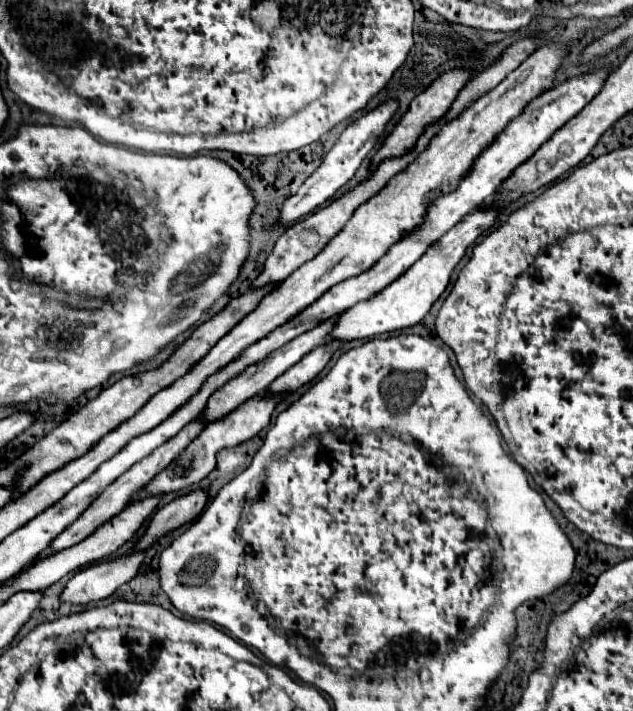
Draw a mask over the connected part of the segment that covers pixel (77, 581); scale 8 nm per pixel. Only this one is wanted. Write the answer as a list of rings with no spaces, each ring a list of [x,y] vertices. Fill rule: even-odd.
[[[131,552],[117,560],[85,566],[67,582],[65,590],[59,596],[61,602],[89,604],[109,598],[121,584],[129,582],[137,574],[143,558],[145,552]]]

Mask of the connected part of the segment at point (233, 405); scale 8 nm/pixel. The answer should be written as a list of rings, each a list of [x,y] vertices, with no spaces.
[[[329,318],[329,322],[323,322],[323,324],[317,326],[315,330],[309,330],[309,334],[297,336],[293,342],[289,342],[289,344],[281,346],[279,350],[271,352],[267,358],[263,358],[263,360],[259,360],[259,362],[247,366],[239,376],[231,378],[229,382],[225,382],[221,388],[217,388],[217,390],[209,396],[209,400],[207,400],[205,408],[203,408],[203,412],[199,414],[199,418],[201,418],[205,424],[217,422],[217,420],[225,418],[227,414],[231,414],[233,410],[237,410],[237,406],[241,406],[245,400],[249,400],[249,398],[253,398],[255,394],[263,392],[265,386],[269,386],[269,382],[273,382],[273,378],[281,376],[289,366],[297,364],[305,354],[309,354],[311,350],[315,350],[317,346],[321,346],[321,344],[325,342],[325,334],[329,334],[329,326],[333,326],[333,318]]]

